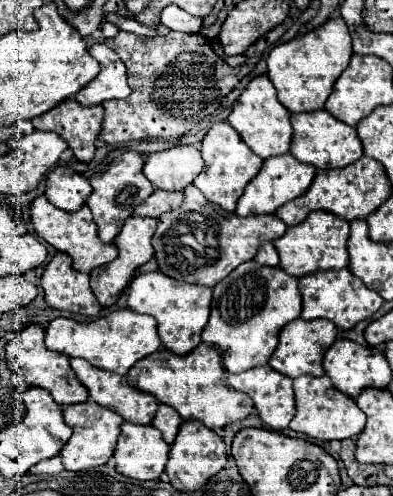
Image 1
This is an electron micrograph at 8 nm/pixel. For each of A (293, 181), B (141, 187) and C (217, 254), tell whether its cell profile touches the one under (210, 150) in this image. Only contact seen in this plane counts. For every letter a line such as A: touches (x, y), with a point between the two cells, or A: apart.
A: touches (246, 185)
B: apart
C: touches (209, 201)

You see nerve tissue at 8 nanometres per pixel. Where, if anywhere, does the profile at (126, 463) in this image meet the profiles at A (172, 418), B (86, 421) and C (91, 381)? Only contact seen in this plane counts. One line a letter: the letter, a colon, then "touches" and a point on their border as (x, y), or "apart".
A: touches (160, 433)
B: touches (117, 440)
C: touches (137, 423)

